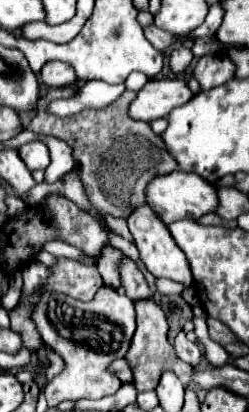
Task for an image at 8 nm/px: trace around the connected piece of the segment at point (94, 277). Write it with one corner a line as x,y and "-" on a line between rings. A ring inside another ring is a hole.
57,258
57,264
49,268
49,278
41,290
67,292
77,300
91,302
101,286
103,280
99,270
89,270
89,266
79,260

